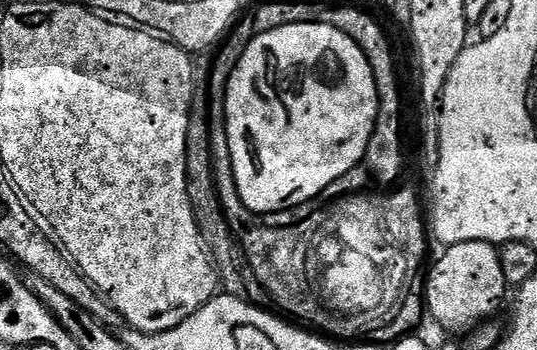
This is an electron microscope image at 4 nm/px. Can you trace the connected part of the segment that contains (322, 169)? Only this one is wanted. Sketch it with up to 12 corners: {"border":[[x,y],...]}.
{"border":[[254,34],[225,89],[238,197],[292,212],[365,163],[351,35]]}

